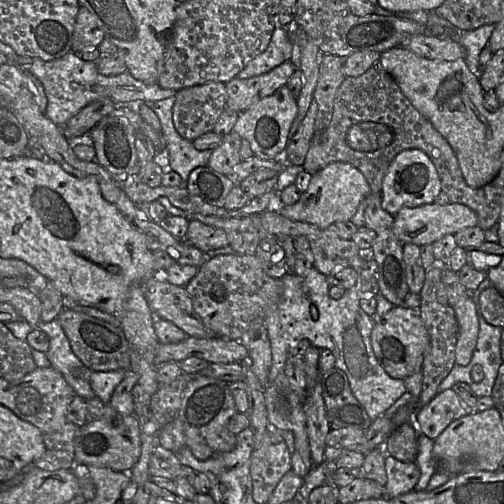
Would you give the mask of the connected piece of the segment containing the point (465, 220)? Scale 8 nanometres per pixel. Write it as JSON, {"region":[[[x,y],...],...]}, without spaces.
{"region":[[[434,202],[414,208],[401,208],[394,215],[392,230],[401,243],[412,243],[421,247],[432,244],[447,235],[455,235],[465,228],[477,226],[477,223],[476,213],[466,205],[457,203],[441,205]]]}

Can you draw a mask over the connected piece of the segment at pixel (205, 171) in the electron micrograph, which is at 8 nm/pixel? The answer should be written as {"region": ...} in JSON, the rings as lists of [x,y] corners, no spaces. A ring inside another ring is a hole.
{"region":[[[202,166],[191,171],[186,185],[192,195],[198,196],[211,205],[223,207],[227,195],[236,183],[227,175],[209,166]]]}

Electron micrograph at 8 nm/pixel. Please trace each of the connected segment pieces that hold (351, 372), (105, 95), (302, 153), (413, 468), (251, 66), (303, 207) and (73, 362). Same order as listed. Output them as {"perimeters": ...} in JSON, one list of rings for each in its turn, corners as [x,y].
{"perimeters":[[[[312,267],[305,276],[285,274],[280,278],[282,295],[276,305],[267,309],[264,318],[272,354],[268,378],[273,381],[283,371],[289,347],[305,338],[313,346],[332,352],[335,367],[345,373],[353,395],[373,421],[384,415],[407,389],[404,380],[394,379],[386,373],[374,354],[370,340],[374,317],[360,307],[360,289],[347,289],[341,298],[333,299],[329,295],[326,277]]],[[[73,51],[52,61],[34,58],[29,71],[43,85],[47,97],[45,115],[61,128],[82,108],[94,101],[110,99],[116,105],[133,106],[136,102],[159,101],[172,96],[175,97],[178,92],[162,88],[157,83],[145,84],[134,78],[129,72],[114,76],[102,75],[98,72],[95,62],[85,61]]],[[[312,101],[307,114],[300,123],[296,133],[288,140],[282,159],[288,164],[302,166],[313,138],[316,135],[315,119],[318,104]]],[[[388,454],[385,457],[385,470],[385,487],[390,498],[414,490],[420,477],[420,470],[415,462],[402,462]]],[[[275,28],[268,47],[252,59],[236,76],[248,79],[268,73],[275,67],[290,61],[294,44],[290,39],[288,28]]],[[[332,162],[313,174],[307,190],[299,200],[295,204],[284,205],[280,213],[290,220],[307,222],[325,229],[336,222],[350,221],[360,202],[371,192],[369,183],[356,167],[346,162]]],[[[54,319],[50,322],[40,321],[38,328],[50,340],[49,350],[46,354],[51,363],[51,367],[63,375],[77,396],[83,397],[86,400],[96,397],[90,382],[80,377],[84,365],[73,353],[70,342],[59,320]]]]}

